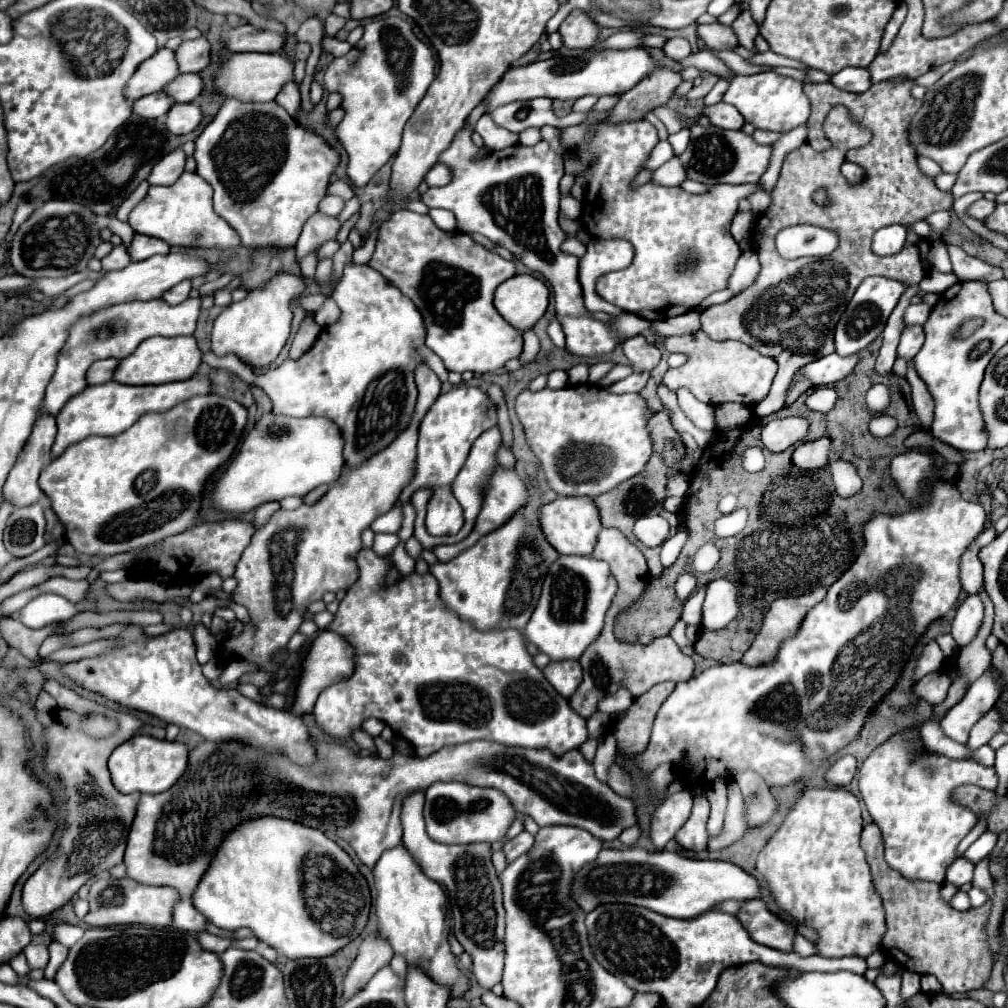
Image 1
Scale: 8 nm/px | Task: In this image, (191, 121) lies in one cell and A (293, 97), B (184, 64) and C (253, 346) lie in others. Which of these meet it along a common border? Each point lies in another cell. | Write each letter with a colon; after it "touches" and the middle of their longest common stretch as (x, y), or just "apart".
A: apart
B: apart
C: apart

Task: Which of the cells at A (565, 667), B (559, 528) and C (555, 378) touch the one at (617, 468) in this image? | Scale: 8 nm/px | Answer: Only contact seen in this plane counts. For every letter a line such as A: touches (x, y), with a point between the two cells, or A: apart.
A: apart
B: touches (584, 497)
C: touches (555, 389)

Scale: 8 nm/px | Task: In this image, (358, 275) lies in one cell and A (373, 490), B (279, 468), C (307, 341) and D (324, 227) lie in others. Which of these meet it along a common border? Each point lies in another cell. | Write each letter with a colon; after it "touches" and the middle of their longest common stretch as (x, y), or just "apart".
A: touches (381, 448)
B: touches (323, 417)
C: touches (308, 349)
D: apart

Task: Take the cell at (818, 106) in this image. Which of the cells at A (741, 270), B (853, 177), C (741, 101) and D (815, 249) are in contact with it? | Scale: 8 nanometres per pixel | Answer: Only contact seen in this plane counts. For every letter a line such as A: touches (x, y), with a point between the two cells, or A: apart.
A: touches (757, 274)
B: touches (846, 178)
C: touches (809, 101)
D: touches (808, 256)

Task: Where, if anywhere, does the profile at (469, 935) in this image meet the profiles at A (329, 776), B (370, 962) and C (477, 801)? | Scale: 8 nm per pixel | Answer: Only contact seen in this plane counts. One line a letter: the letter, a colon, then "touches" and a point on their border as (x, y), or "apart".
A: touches (401, 808)
B: apart
C: touches (440, 841)

